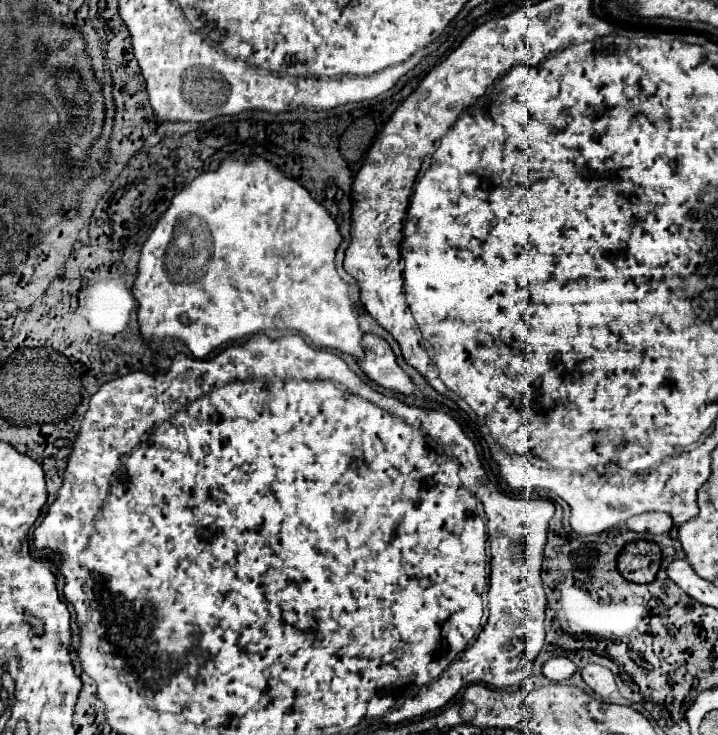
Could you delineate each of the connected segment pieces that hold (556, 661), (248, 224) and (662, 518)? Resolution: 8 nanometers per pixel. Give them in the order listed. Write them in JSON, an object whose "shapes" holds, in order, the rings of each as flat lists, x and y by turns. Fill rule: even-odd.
{"shapes":[[[550,657,546,663,544,663,544,669,542,669,544,677,548,677,550,681,566,681,568,677,572,677,576,673,576,665,568,659,568,657]],[[230,155,218,165,218,169,200,173,180,193,176,193,170,201,170,207,160,215,154,231,144,241,142,251,140,251,138,275,136,275,136,281,132,285,132,293,138,301,140,335,150,349,158,349,164,341,174,339,174,341,182,341,194,357,204,359,212,351,216,351,218,347,224,347,224,343,232,343,232,341,238,341,238,339,244,339,250,335,258,335,258,333,264,333,268,329,278,329,278,331,288,329,288,331,296,331,296,333,308,337,314,343,311,346,317,349,335,349,341,353,350,353,358,361,362,361,364,359,364,349,362,349,364,333,358,325,356,307,350,301,350,287,336,273,336,263,334,263,336,249,342,245,342,241,344,241,344,237,340,235,336,219,296,179,288,177,280,167,276,167,272,161,268,161,260,155,250,155,250,157]],[[642,513,636,517,630,517,626,521,628,529,632,531,648,531,654,535,668,535,674,527,674,519,668,513]]]}

